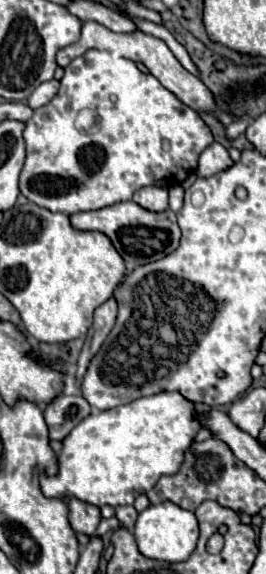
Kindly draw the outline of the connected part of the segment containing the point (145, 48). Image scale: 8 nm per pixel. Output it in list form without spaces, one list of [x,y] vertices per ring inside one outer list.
[[[84,22],[80,42],[70,44],[70,46],[66,46],[66,48],[62,48],[62,50],[58,52],[58,56],[56,56],[58,66],[66,68],[74,58],[82,56],[82,54],[84,54],[86,50],[90,50],[90,48],[106,50],[106,52],[112,52],[112,54],[130,58],[130,60],[134,60],[134,62],[142,62],[142,64],[148,68],[148,72],[150,72],[152,76],[156,76],[156,78],[162,82],[164,88],[168,88],[170,92],[174,92],[186,106],[190,106],[190,108],[196,110],[196,112],[212,112],[214,106],[216,106],[214,96],[212,96],[212,92],[208,92],[208,88],[204,86],[204,82],[202,82],[198,76],[194,76],[194,74],[190,74],[188,70],[184,70],[184,66],[182,66],[182,64],[176,60],[176,56],[172,54],[172,50],[170,50],[160,38],[154,38],[154,36],[144,34],[144,32],[140,32],[140,30],[138,30],[138,32],[132,32],[132,34],[116,34],[116,32],[108,30],[106,26],[102,26],[102,24],[98,24],[98,22]]]

